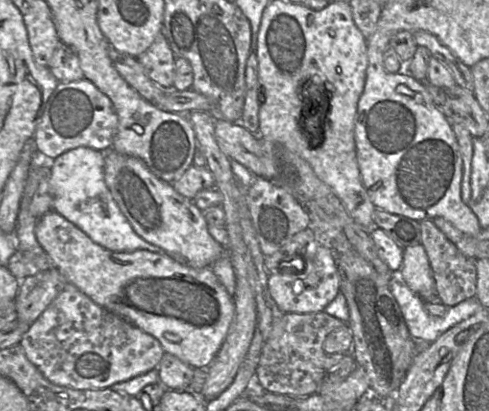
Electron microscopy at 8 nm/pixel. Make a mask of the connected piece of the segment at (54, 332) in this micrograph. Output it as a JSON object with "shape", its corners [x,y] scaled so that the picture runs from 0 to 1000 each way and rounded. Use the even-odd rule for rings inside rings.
{"shape":[[[137,689],[61,791],[41,839],[96,925],[162,949],[221,946],[294,910],[321,895],[337,859],[317,820],[215,754]]]}

